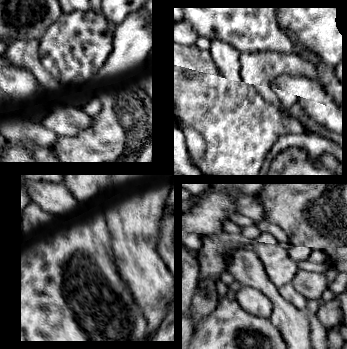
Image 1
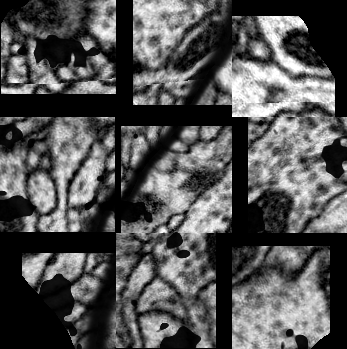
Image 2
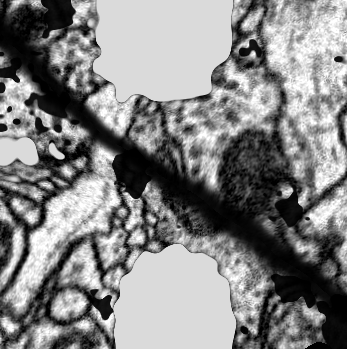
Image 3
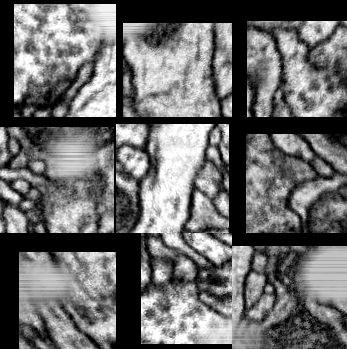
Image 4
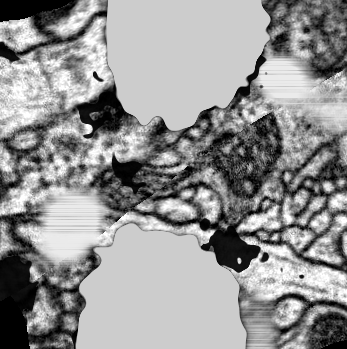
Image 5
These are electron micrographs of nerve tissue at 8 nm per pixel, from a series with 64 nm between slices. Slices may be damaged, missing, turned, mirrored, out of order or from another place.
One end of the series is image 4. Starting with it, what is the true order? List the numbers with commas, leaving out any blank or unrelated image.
4, 5, 3, 1, 2

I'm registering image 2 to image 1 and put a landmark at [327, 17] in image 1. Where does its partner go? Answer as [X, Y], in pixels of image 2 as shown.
[247, 342]

